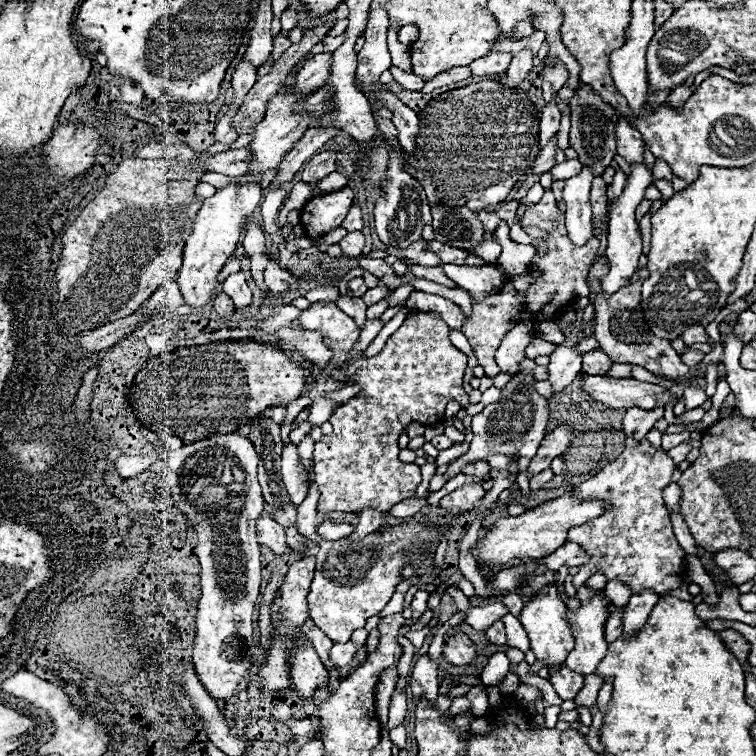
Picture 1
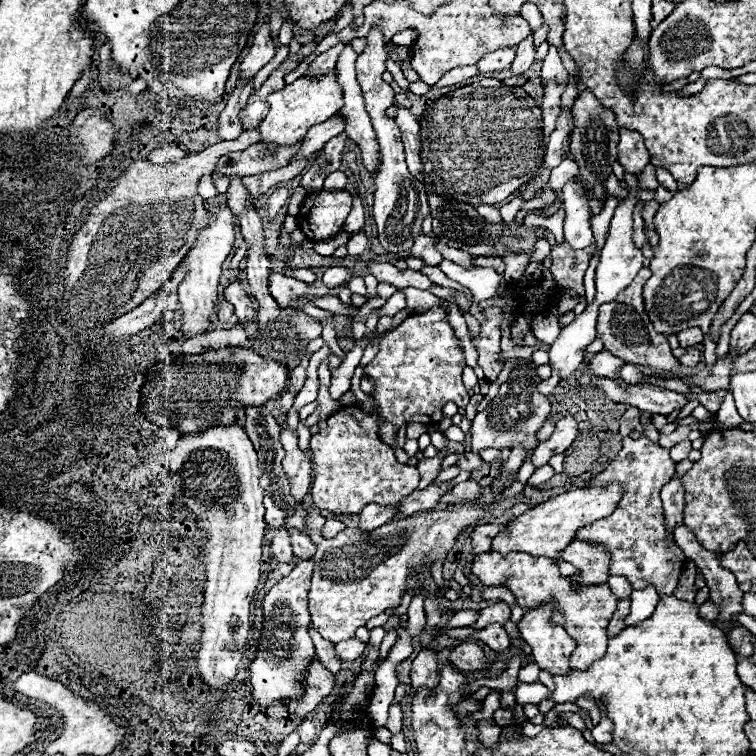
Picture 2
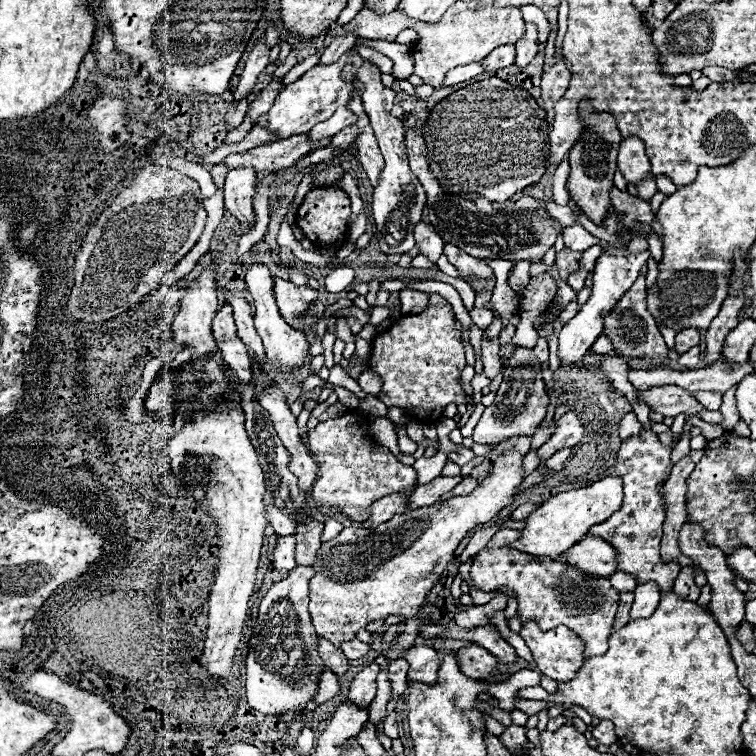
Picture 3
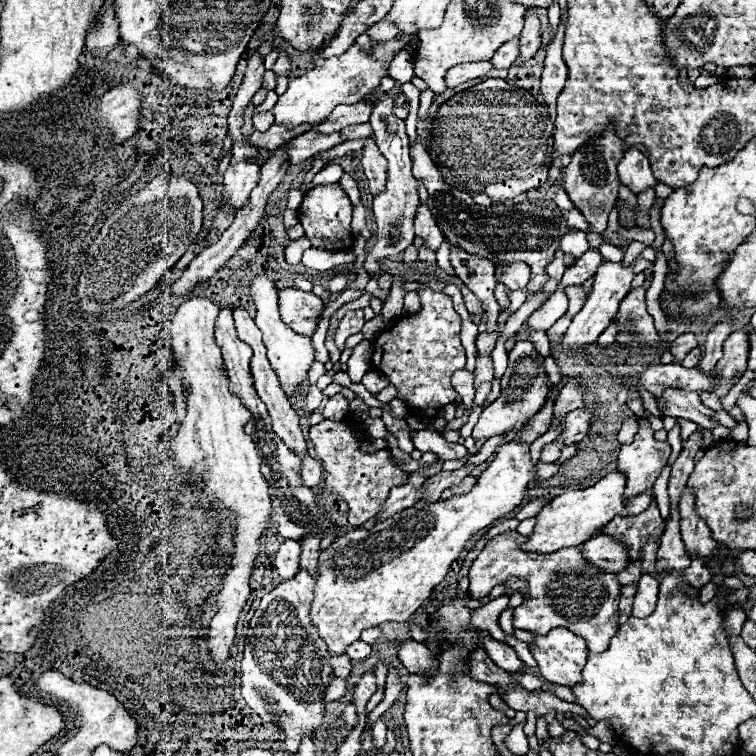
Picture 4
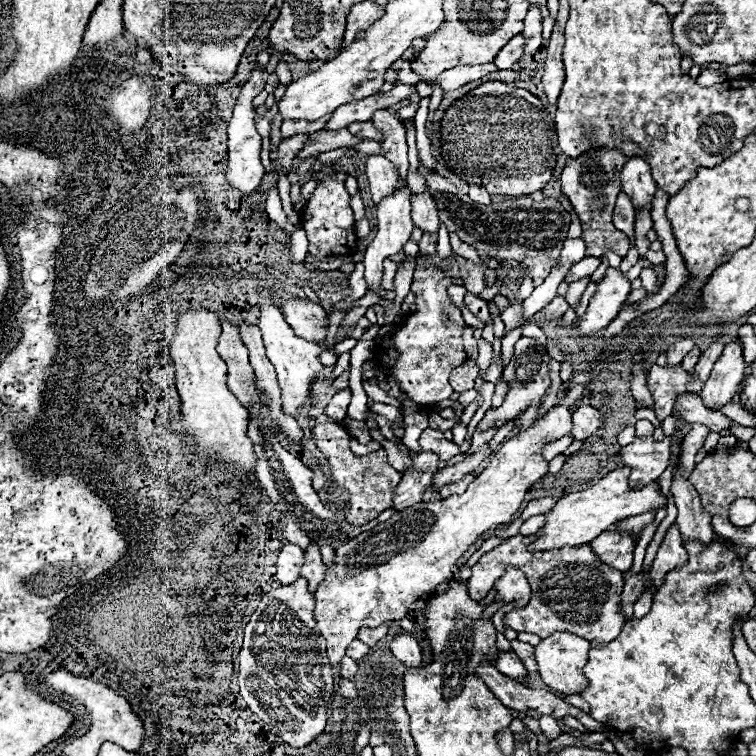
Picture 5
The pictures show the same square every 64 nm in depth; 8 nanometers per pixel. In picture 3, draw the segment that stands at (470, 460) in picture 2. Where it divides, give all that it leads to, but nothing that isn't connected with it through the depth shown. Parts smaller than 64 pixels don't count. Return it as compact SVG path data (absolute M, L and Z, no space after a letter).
M460 446L460 450L456 450L456 452L450 452L450 454L448 454L448 458L450 458L450 460L454 460L456 464L464 466L466 462L470 462L470 460L474 458L474 454L472 454L472 450L470 450L470 448L464 448L464 446Z

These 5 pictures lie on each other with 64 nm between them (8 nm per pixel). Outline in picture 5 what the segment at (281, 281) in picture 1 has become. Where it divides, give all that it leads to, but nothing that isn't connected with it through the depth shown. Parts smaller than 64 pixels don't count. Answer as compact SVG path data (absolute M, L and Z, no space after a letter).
M298 298L288 300L284 304L284 318L294 328L294 332L304 340L312 340L320 344L328 334L328 326L330 326L328 314L324 312L322 306L314 302L304 302Z

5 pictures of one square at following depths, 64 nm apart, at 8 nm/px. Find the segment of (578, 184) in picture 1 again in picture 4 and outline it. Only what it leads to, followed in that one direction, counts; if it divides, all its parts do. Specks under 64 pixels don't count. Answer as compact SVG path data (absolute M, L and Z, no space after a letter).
M576 230L570 232L562 238L562 252L564 254L572 254L576 260L588 250L588 240L586 240L586 232Z

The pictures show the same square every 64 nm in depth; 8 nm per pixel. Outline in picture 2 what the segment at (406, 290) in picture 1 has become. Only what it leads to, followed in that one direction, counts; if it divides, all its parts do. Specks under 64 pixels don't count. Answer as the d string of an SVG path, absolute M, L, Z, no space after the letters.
M398 290L398 292L394 292L394 294L386 300L386 304L384 304L382 308L378 308L378 318L382 318L382 316L394 316L396 312L404 310L404 306L406 306L404 294L402 294L402 290Z

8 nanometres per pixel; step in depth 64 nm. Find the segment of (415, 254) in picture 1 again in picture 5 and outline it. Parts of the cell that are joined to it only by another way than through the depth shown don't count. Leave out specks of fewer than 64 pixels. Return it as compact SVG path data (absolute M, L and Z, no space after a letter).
M428 188L422 194L412 194L412 220L424 232L438 232L438 210Z

